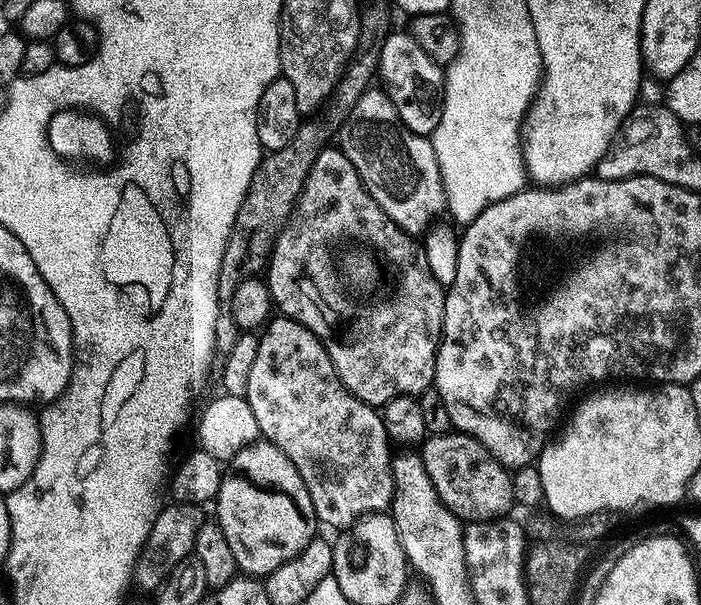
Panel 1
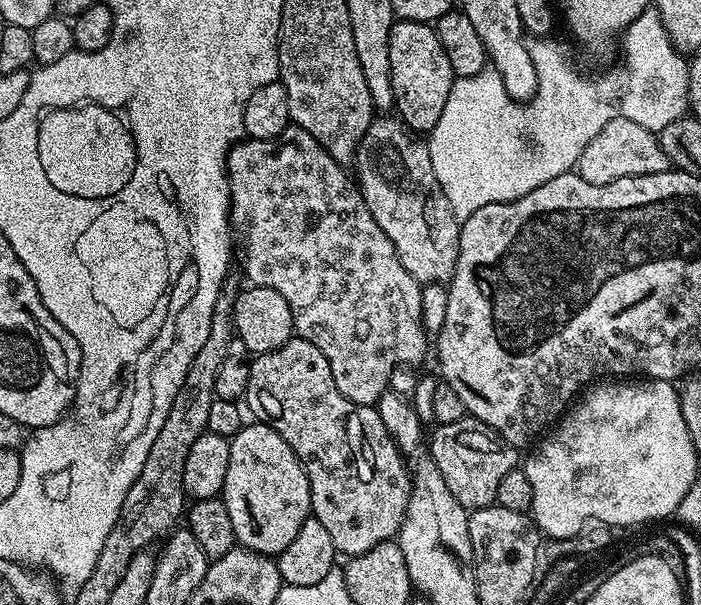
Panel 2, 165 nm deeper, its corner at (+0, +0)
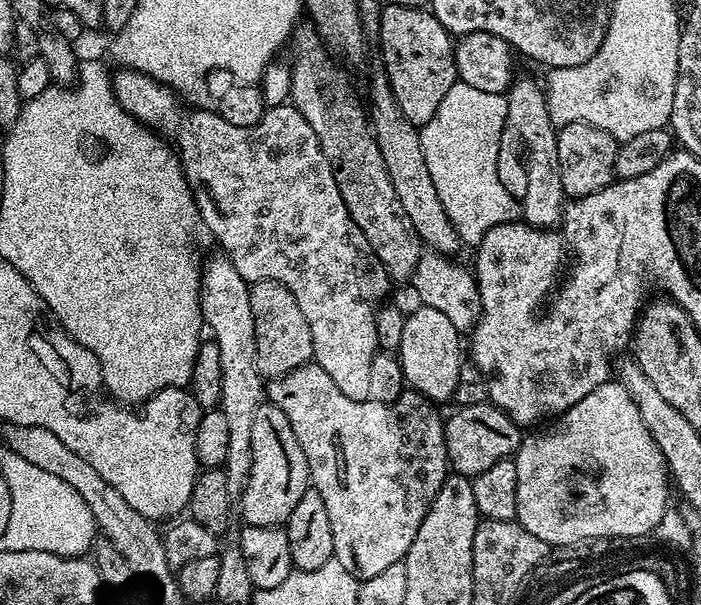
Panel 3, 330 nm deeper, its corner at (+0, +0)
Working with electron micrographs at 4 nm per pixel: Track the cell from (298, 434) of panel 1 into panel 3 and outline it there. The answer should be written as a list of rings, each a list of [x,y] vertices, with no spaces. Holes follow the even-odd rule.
[[[315,362],[298,366],[285,376],[269,379],[266,384],[266,400],[267,403],[278,406],[278,410],[282,410],[282,414],[286,414],[286,418],[290,418],[290,430],[294,430],[294,438],[298,438],[298,446],[302,446],[302,454],[306,454],[311,487],[316,488],[318,494],[322,494],[322,502],[326,502],[326,515],[330,517],[330,530],[334,534],[334,550],[332,551],[334,559],[342,562],[342,566],[346,566],[346,570],[350,570],[350,574],[359,581],[374,578],[374,574],[382,574],[382,570],[401,563],[410,550],[410,546],[418,534],[418,526],[422,526],[422,518],[426,518],[442,482],[450,475],[446,438],[444,437],[445,417],[440,416],[440,408],[415,390],[405,390],[392,404],[383,404],[377,400],[346,398],[346,394],[342,394],[342,390],[338,390],[338,386],[334,386],[330,374],[326,374],[326,370],[322,370],[322,366],[318,366]]]

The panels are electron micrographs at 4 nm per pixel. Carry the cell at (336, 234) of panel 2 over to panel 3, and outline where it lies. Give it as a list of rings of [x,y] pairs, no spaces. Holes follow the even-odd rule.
[[[121,67],[120,73],[115,73],[112,76],[112,93],[116,95],[116,101],[122,106],[122,110],[126,110],[129,116],[133,116],[135,120],[139,120],[141,124],[145,124],[148,128],[152,129],[153,132],[164,137],[165,141],[171,143],[175,153],[180,158],[180,169],[184,171],[184,177],[186,182],[190,186],[190,190],[194,194],[194,202],[198,206],[200,211],[200,218],[205,229],[208,228],[212,231],[214,239],[220,243],[219,251],[223,255],[227,256],[228,260],[234,266],[234,270],[238,270],[238,274],[242,274],[242,278],[248,281],[249,285],[258,283],[259,280],[276,280],[282,286],[286,286],[286,290],[290,290],[290,294],[294,294],[294,298],[298,302],[298,306],[302,310],[302,315],[306,318],[306,323],[310,325],[310,338],[312,339],[312,360],[318,366],[322,366],[322,370],[326,370],[326,374],[330,374],[330,379],[334,381],[334,386],[338,386],[338,390],[342,390],[342,394],[346,394],[346,398],[354,398],[355,400],[367,400],[370,394],[370,362],[374,362],[378,351],[378,345],[380,339],[376,333],[376,311],[381,308],[385,303],[386,297],[384,295],[388,292],[388,284],[390,285],[390,277],[386,266],[382,266],[380,259],[376,257],[376,251],[370,246],[370,242],[366,238],[366,234],[362,234],[362,230],[354,222],[354,218],[350,214],[350,210],[346,210],[346,202],[342,202],[342,194],[338,194],[338,182],[334,182],[334,170],[330,170],[330,162],[326,162],[326,154],[322,154],[322,146],[318,142],[318,134],[314,134],[314,129],[310,127],[310,122],[306,122],[306,118],[302,118],[302,114],[297,108],[290,102],[283,104],[273,104],[265,111],[263,118],[257,122],[254,126],[234,126],[230,122],[226,122],[226,118],[222,118],[215,110],[209,110],[207,107],[204,108],[192,108],[196,106],[189,106],[172,88],[169,88],[167,84],[159,84],[154,78],[150,78],[146,74],[141,72],[135,72],[132,68]]]

